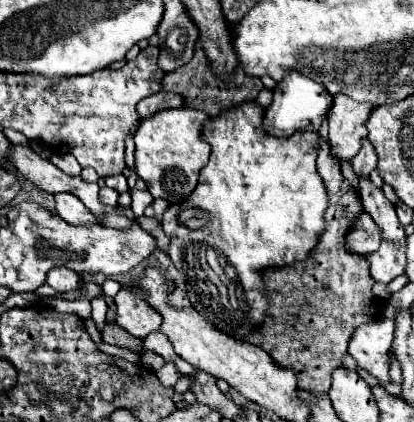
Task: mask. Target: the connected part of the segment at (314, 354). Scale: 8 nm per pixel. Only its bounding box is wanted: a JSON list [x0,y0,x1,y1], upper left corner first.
[247,138,381,396]

